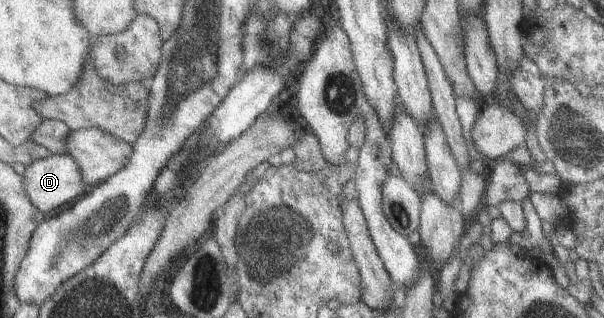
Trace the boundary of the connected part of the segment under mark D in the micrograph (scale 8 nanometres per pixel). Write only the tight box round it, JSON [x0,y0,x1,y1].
[21,153,85,215]

